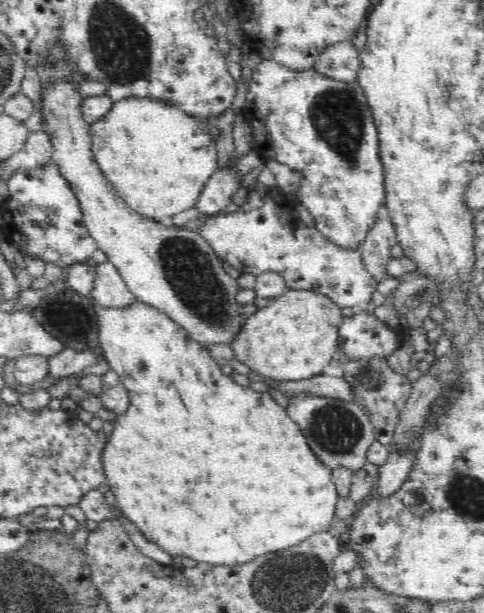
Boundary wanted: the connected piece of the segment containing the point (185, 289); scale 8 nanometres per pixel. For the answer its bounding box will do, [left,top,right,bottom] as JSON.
[39,38,245,347]

